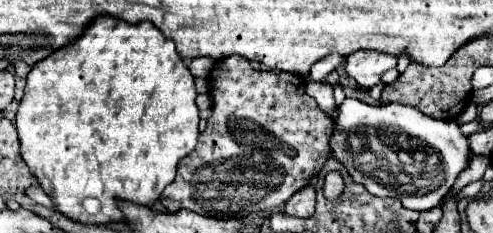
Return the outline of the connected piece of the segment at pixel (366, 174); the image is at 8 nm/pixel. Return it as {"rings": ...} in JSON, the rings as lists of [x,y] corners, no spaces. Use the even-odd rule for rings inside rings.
{"rings":[[[345,99],[341,105],[335,107],[335,111],[337,111],[337,117],[333,117],[335,127],[333,127],[331,141],[329,141],[333,157],[347,169],[351,179],[355,183],[363,185],[371,195],[375,195],[375,197],[397,197],[405,209],[425,211],[425,209],[437,207],[441,203],[441,199],[447,195],[447,191],[451,189],[457,175],[463,169],[467,169],[469,159],[473,155],[471,145],[469,145],[469,137],[461,133],[457,121],[429,119],[425,113],[421,113],[409,105],[401,105],[401,103],[367,105],[367,103],[357,101],[357,99]],[[365,131],[369,131],[367,135],[389,133],[387,135],[387,151],[369,151],[369,149],[351,151],[349,149],[351,141],[355,141],[355,145],[359,145],[359,137]]]}

